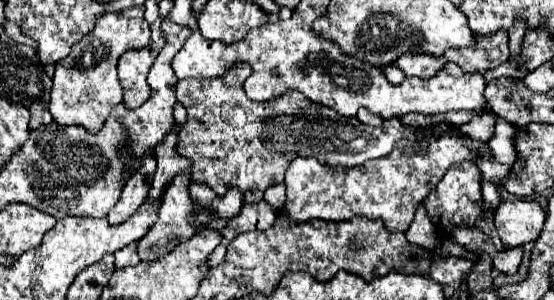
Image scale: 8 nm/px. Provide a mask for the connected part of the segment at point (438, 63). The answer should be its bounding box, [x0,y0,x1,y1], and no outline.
[396,55,446,79]

